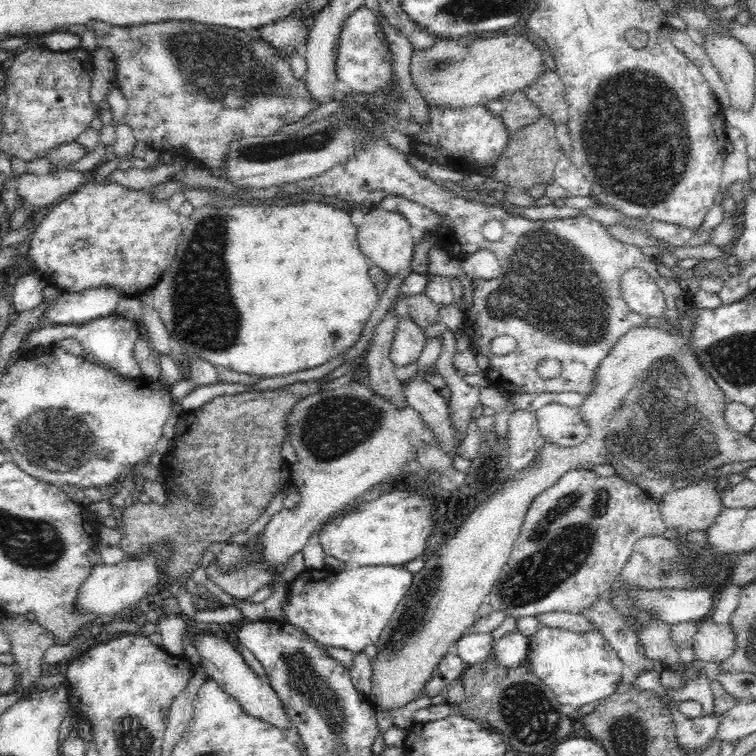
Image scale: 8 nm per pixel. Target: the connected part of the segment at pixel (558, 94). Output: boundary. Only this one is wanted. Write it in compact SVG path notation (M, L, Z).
M546 67L530 87L525 88L527 97L541 110L542 117L550 117L566 123L569 115L565 88L554 70Z

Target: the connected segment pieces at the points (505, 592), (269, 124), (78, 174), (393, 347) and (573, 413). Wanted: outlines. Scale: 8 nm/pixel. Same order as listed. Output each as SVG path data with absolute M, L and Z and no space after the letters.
M592 469L572 470L556 481L554 486L542 490L528 507L523 526L510 556L502 568L500 578L489 592L487 602L490 610L501 610L506 616L536 616L548 612L569 612L588 616L595 628L610 643L618 658L628 664L630 674L637 680L648 671L664 670L658 659L647 658L634 630L624 623L624 615L600 599L600 594L610 590L612 582L624 568L636 542L645 537L666 535L667 529L661 517L659 503L646 494L634 482L620 476L602 478Z
M94 22L94 36L97 38L97 47L106 48L114 55L113 61L116 63L114 87L120 89L128 102L128 109L122 122L134 130L137 142L148 145L155 152L183 146L189 152L190 159L196 158L203 162L210 174L216 177L224 178L226 176L224 161L231 142L244 137L276 134L282 126L298 122L318 107L317 100L311 97L305 81L295 77L288 61L282 58L276 49L266 46L266 43L262 43L260 38L250 38L235 28L202 26L202 24L194 24L194 22L158 22L158 24L150 24L150 26L148 24L144 24L144 26L108 26L104 22Z
M62 170L56 173L48 173L46 175L35 175L25 172L17 177L17 193L18 198L22 199L26 205L31 208L36 205L45 207L46 205L53 204L56 200L66 198L66 196L78 191L86 181L86 174L84 171L76 170Z
M409 316L398 321L396 334L390 344L389 356L396 367L408 366L418 360L428 336Z
M558 402L548 404L537 411L539 435L546 442L560 447L576 446L584 442L590 434L590 427L579 408L567 408Z

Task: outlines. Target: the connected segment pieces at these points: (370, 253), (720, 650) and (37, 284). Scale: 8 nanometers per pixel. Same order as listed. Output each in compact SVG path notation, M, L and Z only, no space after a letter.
M372 208L372 211L362 214L357 224L357 239L361 253L370 265L382 268L388 278L407 268L412 262L415 245L414 238L410 235L411 224L401 214L395 210Z
M709 615L698 622L698 630L694 634L694 658L702 662L724 662L736 646L736 635L731 624L716 624Z
M37 270L24 273L9 289L18 313L37 307L44 300L44 290L50 283Z

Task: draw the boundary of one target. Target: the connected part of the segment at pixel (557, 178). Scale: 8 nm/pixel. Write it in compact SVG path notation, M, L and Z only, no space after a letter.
M560 148L560 158L556 162L553 172L554 185L562 187L566 197L571 196L591 196L592 184L578 170L570 159L570 153L564 156L564 149Z

